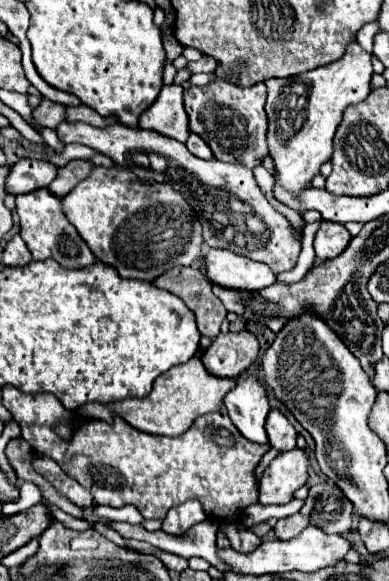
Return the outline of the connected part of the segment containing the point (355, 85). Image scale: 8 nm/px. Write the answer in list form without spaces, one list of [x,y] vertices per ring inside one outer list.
[[[351,42],[347,48],[347,54],[339,58],[333,64],[327,64],[323,68],[315,68],[311,72],[303,72],[291,78],[279,78],[279,80],[267,80],[267,144],[269,144],[269,156],[275,162],[275,184],[279,184],[283,190],[287,190],[293,196],[299,196],[307,188],[311,188],[311,180],[319,174],[321,164],[325,164],[333,154],[333,136],[341,122],[343,110],[349,104],[361,102],[371,92],[369,80],[371,80],[373,68],[371,68],[371,54],[365,52],[357,42]]]

